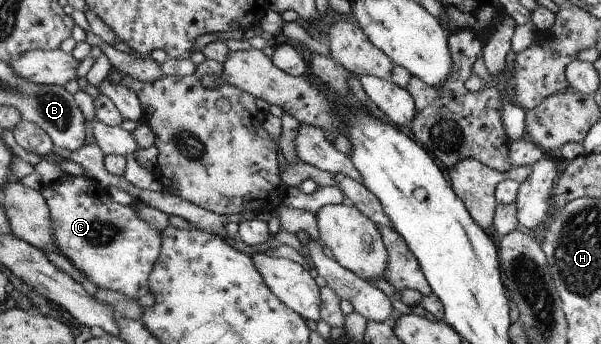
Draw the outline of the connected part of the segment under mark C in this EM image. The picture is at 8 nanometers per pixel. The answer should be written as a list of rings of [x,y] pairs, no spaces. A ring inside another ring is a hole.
[[[65,174],[63,179],[42,187],[48,201],[54,242],[75,269],[91,283],[137,300],[150,292],[148,279],[160,257],[163,238],[160,231],[139,219],[139,206],[123,207],[115,203],[107,189],[91,191],[91,178]]]

